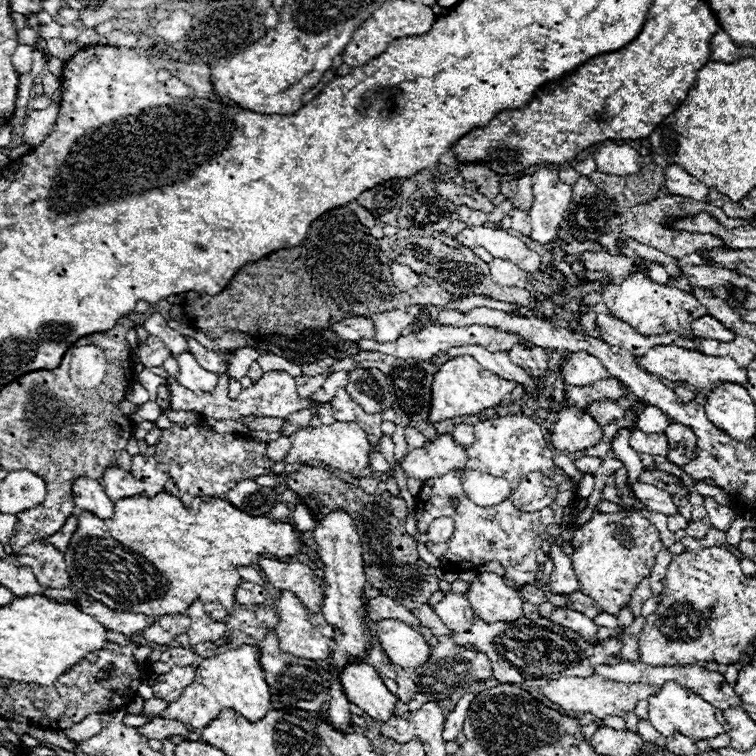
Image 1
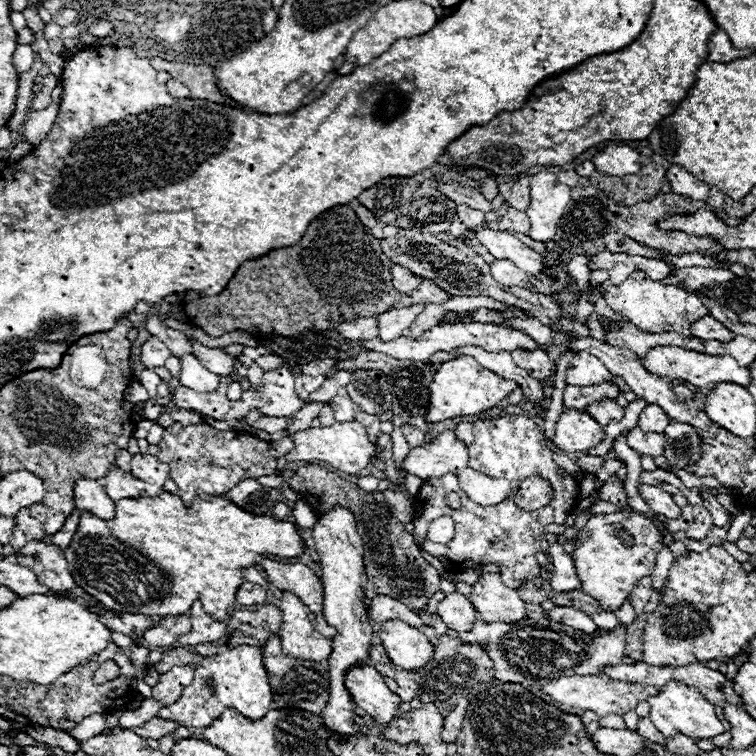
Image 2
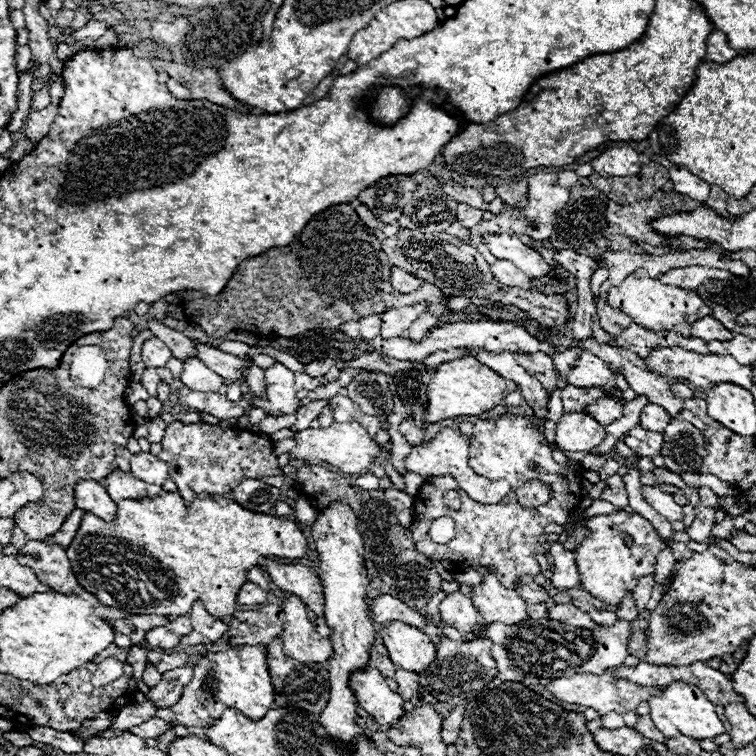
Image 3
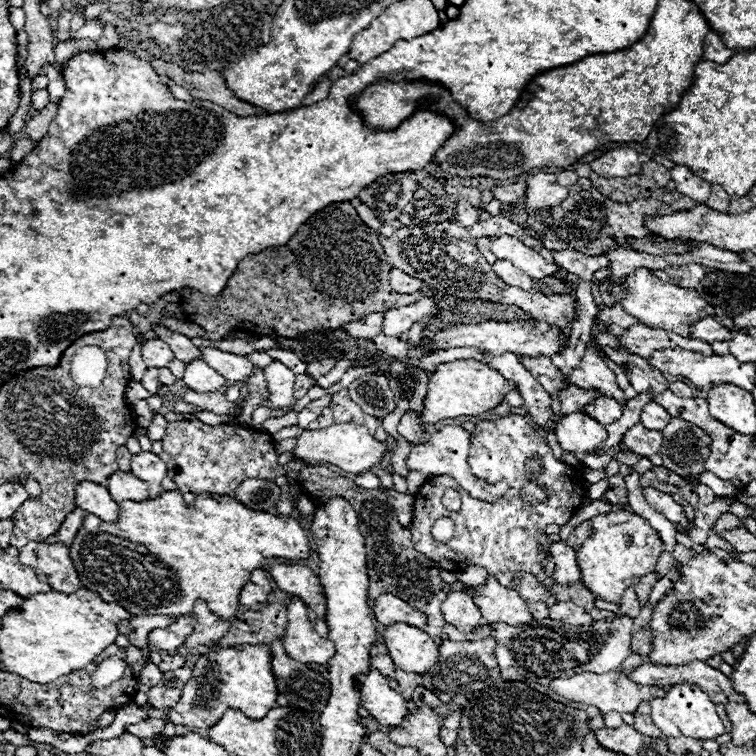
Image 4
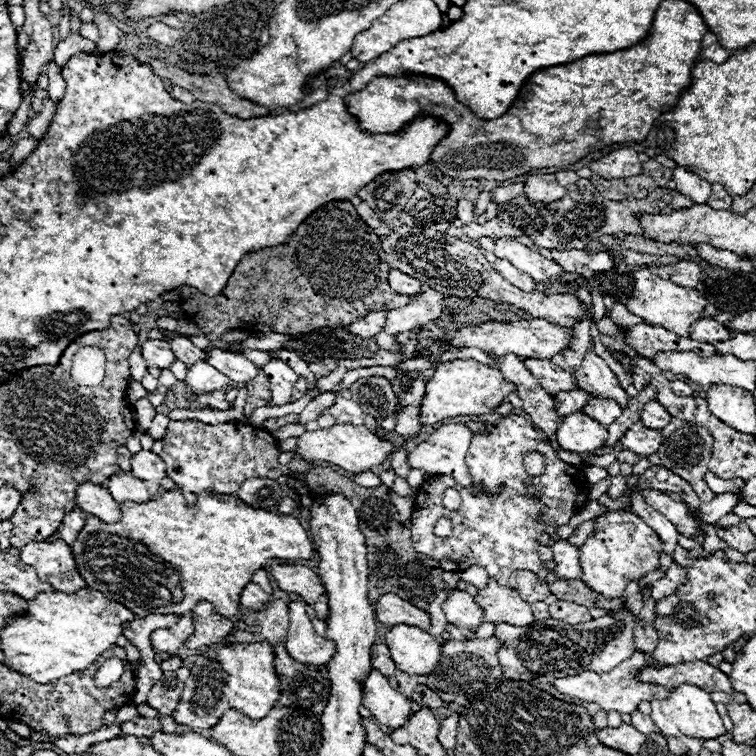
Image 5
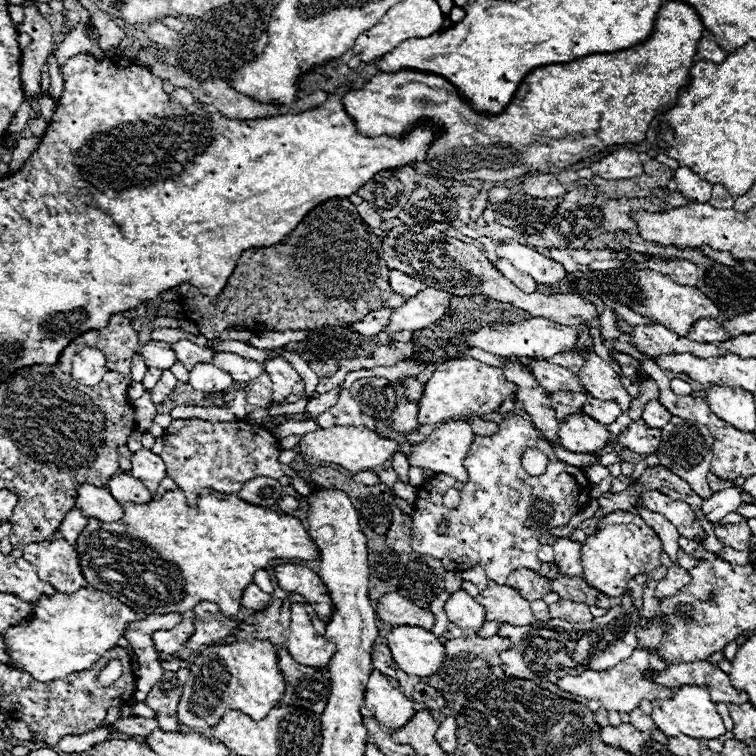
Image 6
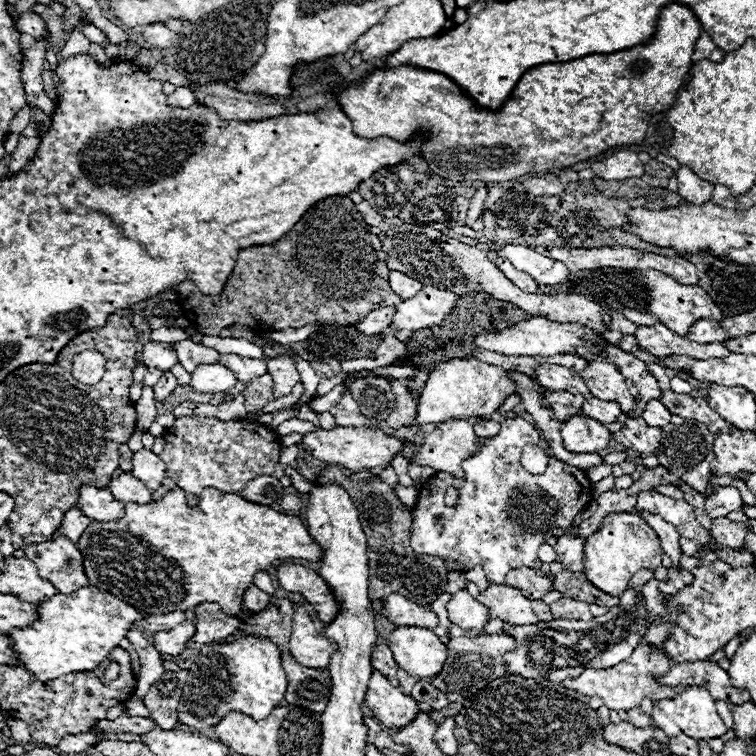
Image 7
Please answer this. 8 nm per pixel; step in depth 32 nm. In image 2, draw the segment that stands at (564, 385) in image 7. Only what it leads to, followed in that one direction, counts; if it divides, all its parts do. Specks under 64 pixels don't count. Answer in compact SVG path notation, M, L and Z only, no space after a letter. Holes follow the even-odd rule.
M514 350L512 358L514 358L514 362L518 366L532 372L532 376L538 378L542 384L548 384L550 376L552 376L552 362L550 362L550 358L548 358L548 354L544 350L536 350L536 352Z

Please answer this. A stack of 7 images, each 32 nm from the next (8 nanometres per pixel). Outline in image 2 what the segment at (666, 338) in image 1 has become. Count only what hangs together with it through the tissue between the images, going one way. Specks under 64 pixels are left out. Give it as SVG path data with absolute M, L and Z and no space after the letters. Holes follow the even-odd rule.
M616 324L618 332L608 332L606 342L612 346L620 346L620 348L628 348L634 354L638 354L640 358L644 354L648 354L648 350L652 346L684 346L686 350L696 350L696 352L704 352L704 344L700 338L684 338L682 334L676 332L660 332L660 334L648 334L644 330L638 330L632 324Z

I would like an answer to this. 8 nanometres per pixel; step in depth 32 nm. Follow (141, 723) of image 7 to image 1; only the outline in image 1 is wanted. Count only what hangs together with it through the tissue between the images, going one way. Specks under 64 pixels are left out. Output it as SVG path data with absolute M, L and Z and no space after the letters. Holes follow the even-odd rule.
M152 718L150 722L146 722L142 728L138 728L138 732L144 736L144 738L156 738L156 740L164 740L164 738L170 738L170 736L178 736L182 734L184 730L190 730L188 726L184 726L182 722L176 722L176 720L166 720L166 718Z

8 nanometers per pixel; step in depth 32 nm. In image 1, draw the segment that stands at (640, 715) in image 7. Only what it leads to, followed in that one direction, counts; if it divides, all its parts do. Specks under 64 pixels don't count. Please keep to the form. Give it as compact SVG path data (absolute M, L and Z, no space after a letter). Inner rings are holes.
M648 720L638 722L638 734L640 734L640 738L644 738L646 742L652 742L654 746L664 748L664 744L666 744L666 738Z

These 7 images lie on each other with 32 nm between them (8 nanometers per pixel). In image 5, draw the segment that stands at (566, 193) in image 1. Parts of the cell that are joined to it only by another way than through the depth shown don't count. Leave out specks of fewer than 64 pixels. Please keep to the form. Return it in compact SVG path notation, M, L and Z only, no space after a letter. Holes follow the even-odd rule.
M530 174L524 180L524 194L530 202L556 202L566 196L566 188L558 184L554 174Z

